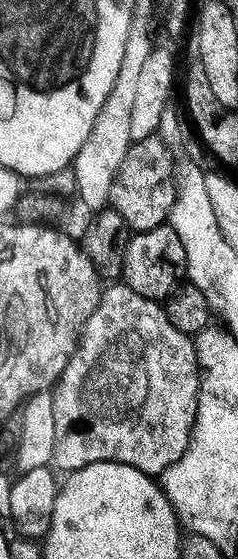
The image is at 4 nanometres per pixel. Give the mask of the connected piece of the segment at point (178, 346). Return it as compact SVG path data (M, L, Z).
M115 283L104 288L103 298L89 323L85 327L83 337L79 341L79 350L73 355L69 367L63 372L63 378L55 386L55 414L57 415L57 447L55 448L54 468L60 474L70 475L89 467L93 463L121 463L125 467L133 467L145 475L159 479L173 463L181 463L185 451L189 451L191 446L191 432L195 430L195 420L199 410L199 391L201 388L201 370L195 342L187 337L173 323L169 323L169 315L166 308L160 302L150 301L137 291L133 291L125 283Z

